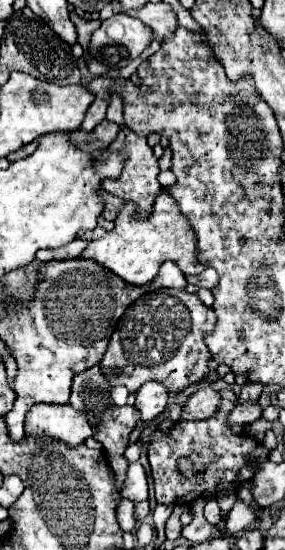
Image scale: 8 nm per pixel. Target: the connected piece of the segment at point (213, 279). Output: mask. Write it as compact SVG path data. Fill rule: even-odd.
M207 267L207 269L205 269L203 273L199 273L199 275L187 275L187 281L189 281L191 285L195 285L195 287L211 289L211 287L219 281L219 277L217 277L217 271L215 271L215 269Z

